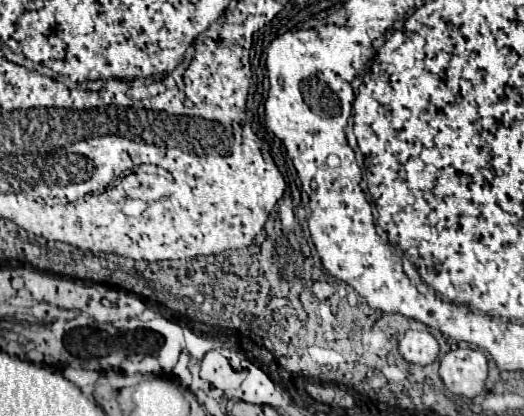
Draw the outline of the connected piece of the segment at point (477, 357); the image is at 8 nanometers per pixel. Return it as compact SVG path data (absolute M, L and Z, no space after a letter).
M458 347L442 357L440 377L452 393L476 397L482 393L488 377L488 359L480 349Z

